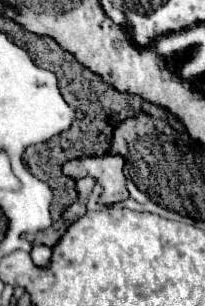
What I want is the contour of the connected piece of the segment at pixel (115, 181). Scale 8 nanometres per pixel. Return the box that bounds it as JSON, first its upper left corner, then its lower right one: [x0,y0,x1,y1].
[63,155,129,205]

